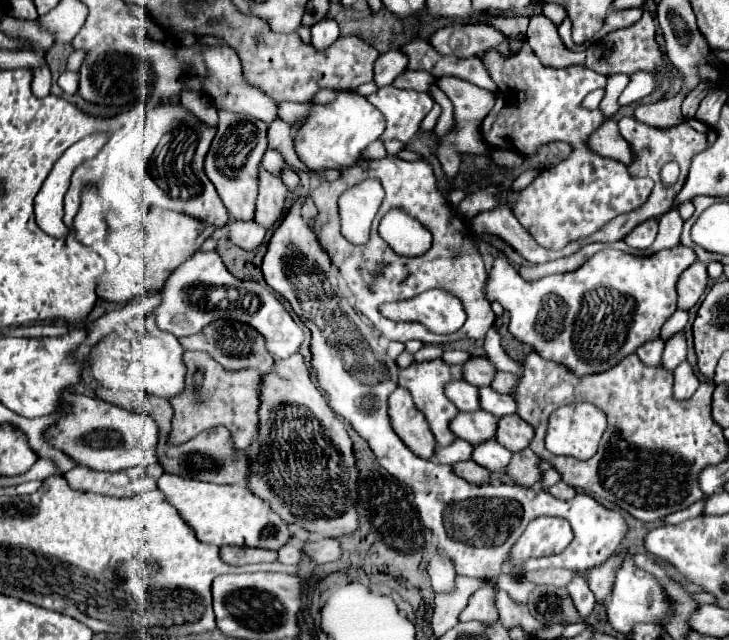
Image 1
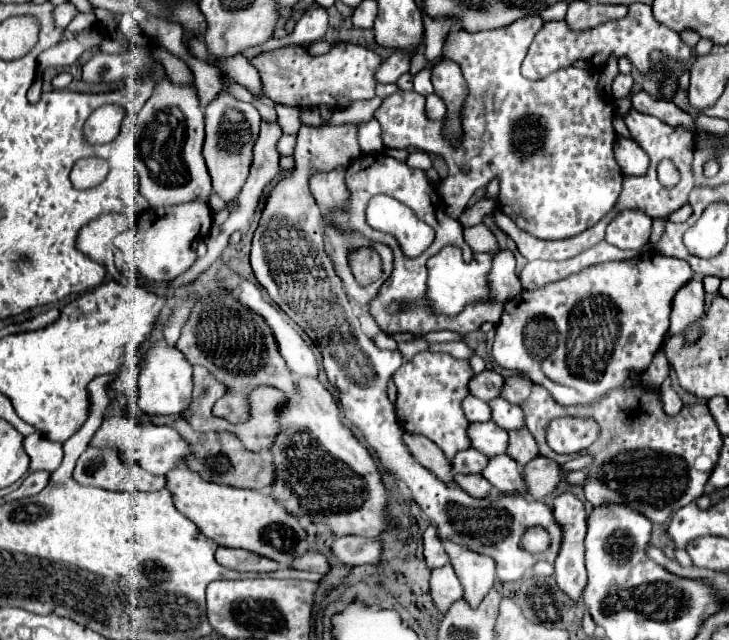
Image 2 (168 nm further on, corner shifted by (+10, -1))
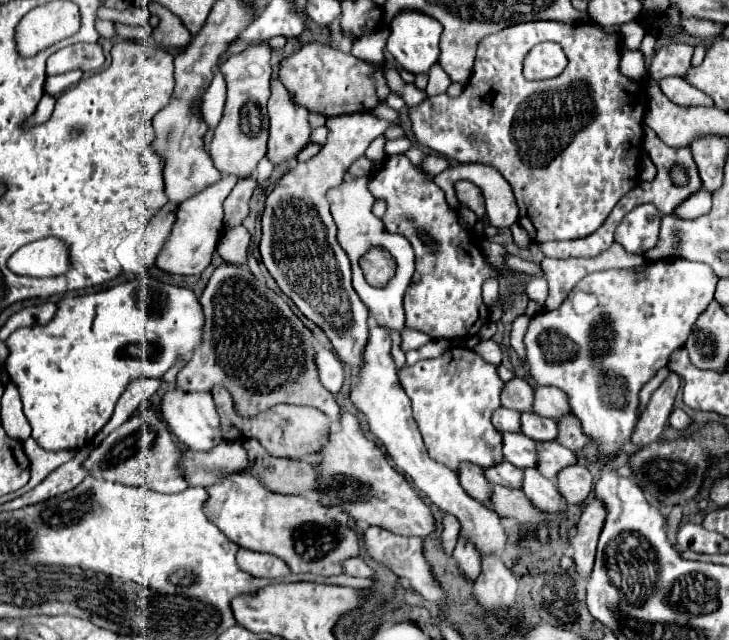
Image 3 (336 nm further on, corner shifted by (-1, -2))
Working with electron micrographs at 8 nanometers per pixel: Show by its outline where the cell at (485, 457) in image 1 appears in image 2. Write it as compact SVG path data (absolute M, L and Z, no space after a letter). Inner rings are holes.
M508 455L490 457L488 465L482 469L482 477L486 477L500 493L526 493L522 469Z

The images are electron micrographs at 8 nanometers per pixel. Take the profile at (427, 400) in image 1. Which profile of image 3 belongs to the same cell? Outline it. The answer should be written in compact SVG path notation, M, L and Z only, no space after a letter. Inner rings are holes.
M453 346L439 358L421 360L413 366L405 364L399 370L399 382L401 382L403 390L407 392L407 396L411 398L413 420L419 426L419 432L423 436L429 458L449 466L451 470L459 470L461 462L471 462L481 468L491 468L491 466L503 462L503 452L501 452L503 434L497 432L495 426L491 424L491 414L501 406L499 396L503 392L505 382L499 378L497 368L493 364L479 358L479 354L475 354L473 350Z

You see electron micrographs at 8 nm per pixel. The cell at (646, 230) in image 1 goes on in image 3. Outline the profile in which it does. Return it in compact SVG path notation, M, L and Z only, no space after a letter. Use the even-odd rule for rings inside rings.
M641 204L631 210L617 228L615 242L627 252L645 254L657 244L661 212L653 204Z

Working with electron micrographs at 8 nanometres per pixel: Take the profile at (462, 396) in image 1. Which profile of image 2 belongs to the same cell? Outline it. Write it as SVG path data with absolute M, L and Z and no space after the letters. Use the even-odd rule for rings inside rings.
M472 395L464 397L462 409L464 409L464 415L468 417L468 421L488 421L490 419L488 403L480 401L478 397L472 397Z

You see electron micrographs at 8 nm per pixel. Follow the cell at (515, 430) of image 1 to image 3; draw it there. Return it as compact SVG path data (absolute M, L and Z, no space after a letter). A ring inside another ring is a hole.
M539 442L537 458L539 458L537 468L545 478L555 478L559 470L577 464L577 456L557 442Z

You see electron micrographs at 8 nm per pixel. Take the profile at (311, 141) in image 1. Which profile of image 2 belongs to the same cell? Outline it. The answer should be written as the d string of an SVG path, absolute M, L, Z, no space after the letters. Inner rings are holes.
M370 119L366 123L358 123L358 145L362 153L382 153L382 139L380 139L380 123L376 119Z

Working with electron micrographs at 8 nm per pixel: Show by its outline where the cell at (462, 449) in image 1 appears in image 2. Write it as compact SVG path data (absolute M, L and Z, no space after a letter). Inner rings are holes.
M464 449L452 457L452 469L454 473L480 473L486 465L486 455L482 455L476 449Z

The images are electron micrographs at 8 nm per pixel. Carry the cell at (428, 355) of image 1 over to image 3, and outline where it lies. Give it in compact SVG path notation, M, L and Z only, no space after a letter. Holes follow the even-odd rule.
M481 340L481 342L477 344L475 352L477 352L481 358L485 358L487 362L495 364L495 366L499 366L501 360L503 360L503 350L501 350L501 346L499 346L497 342L493 342L493 340Z

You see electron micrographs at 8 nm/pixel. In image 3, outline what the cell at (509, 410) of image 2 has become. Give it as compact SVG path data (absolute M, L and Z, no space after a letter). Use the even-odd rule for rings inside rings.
M521 414L521 432L535 442L551 442L557 440L557 422L549 418L541 418L537 414Z

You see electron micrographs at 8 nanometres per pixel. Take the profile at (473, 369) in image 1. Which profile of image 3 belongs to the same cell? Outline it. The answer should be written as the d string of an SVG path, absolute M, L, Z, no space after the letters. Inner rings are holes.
M513 378L511 382L505 384L505 390L501 394L501 404L503 408L511 408L517 412L533 412L533 394L535 388L527 384L523 378Z

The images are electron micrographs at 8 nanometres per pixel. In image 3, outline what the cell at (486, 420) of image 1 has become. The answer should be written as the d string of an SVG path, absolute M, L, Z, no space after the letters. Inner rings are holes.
M503 434L503 454L505 460L515 464L517 468L537 466L535 442L525 434Z

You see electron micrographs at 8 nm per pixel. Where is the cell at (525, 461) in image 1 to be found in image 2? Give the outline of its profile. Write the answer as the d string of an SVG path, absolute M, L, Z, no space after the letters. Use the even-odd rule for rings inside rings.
M534 457L526 467L522 467L522 475L526 481L526 493L534 499L550 495L562 479L558 463L546 457Z

